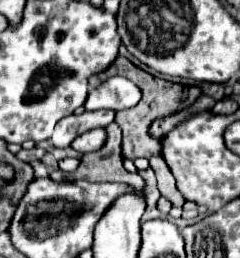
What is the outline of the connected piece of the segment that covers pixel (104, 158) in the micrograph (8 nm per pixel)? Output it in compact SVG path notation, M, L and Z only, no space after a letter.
M110 123L106 127L108 131L108 141L106 145L92 155L82 157L80 167L74 173L64 173L64 171L54 171L50 177L54 181L76 181L76 179L88 179L88 181L116 181L116 183L128 183L136 189L144 189L144 181L136 173L128 173L122 165L122 131L116 123Z

